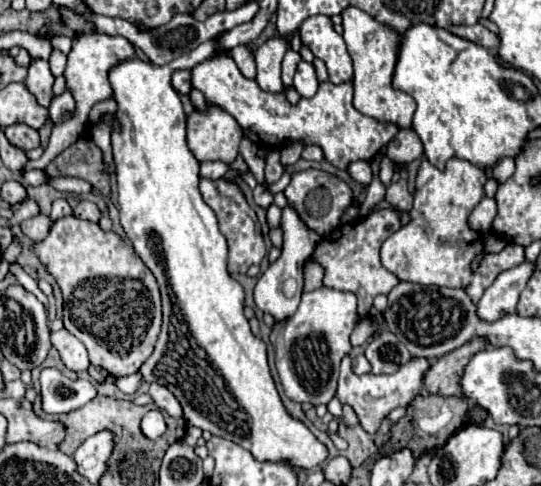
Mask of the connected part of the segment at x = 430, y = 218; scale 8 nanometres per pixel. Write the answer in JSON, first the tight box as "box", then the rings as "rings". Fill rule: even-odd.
{"box":[381,159,525,303],"rings":[[[427,159],[417,175],[417,191],[411,209],[411,223],[401,227],[381,245],[381,263],[395,273],[401,281],[437,287],[461,287],[473,303],[481,299],[481,293],[495,281],[495,277],[525,261],[521,245],[507,245],[497,255],[485,255],[477,271],[471,271],[471,261],[483,249],[479,233],[469,229],[467,217],[475,205],[485,197],[485,171],[461,161],[451,159],[445,171],[435,169]]]}

